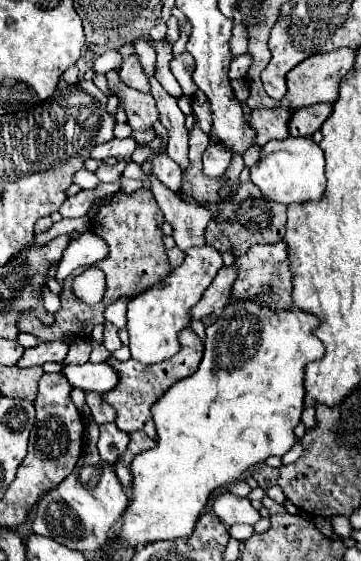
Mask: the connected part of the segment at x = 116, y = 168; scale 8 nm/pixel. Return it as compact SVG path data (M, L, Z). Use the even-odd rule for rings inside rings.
M117 161L117 165L101 165L95 175L103 181L103 183L113 183L113 181L119 181L121 175L123 175L123 169L125 169L125 161Z

